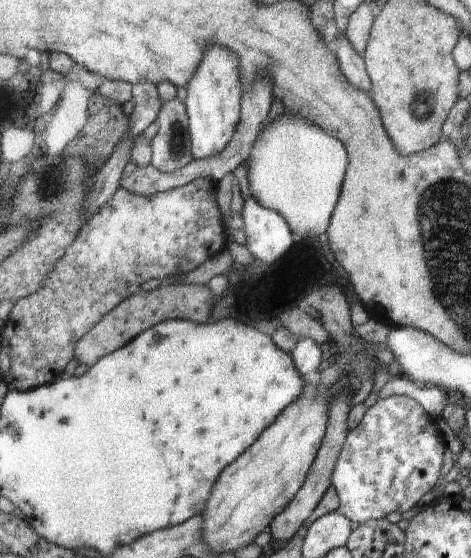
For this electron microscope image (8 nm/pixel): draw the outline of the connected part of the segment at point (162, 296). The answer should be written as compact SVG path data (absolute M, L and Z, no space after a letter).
M163 283L154 291L139 293L139 296L131 296L129 300L119 303L118 307L107 314L97 326L90 328L77 342L75 360L78 364L93 367L102 356L110 355L113 351L125 347L149 327L169 319L185 319L199 324L207 323L209 314L211 314L211 306L213 306L213 294L209 292L209 287L206 285Z

